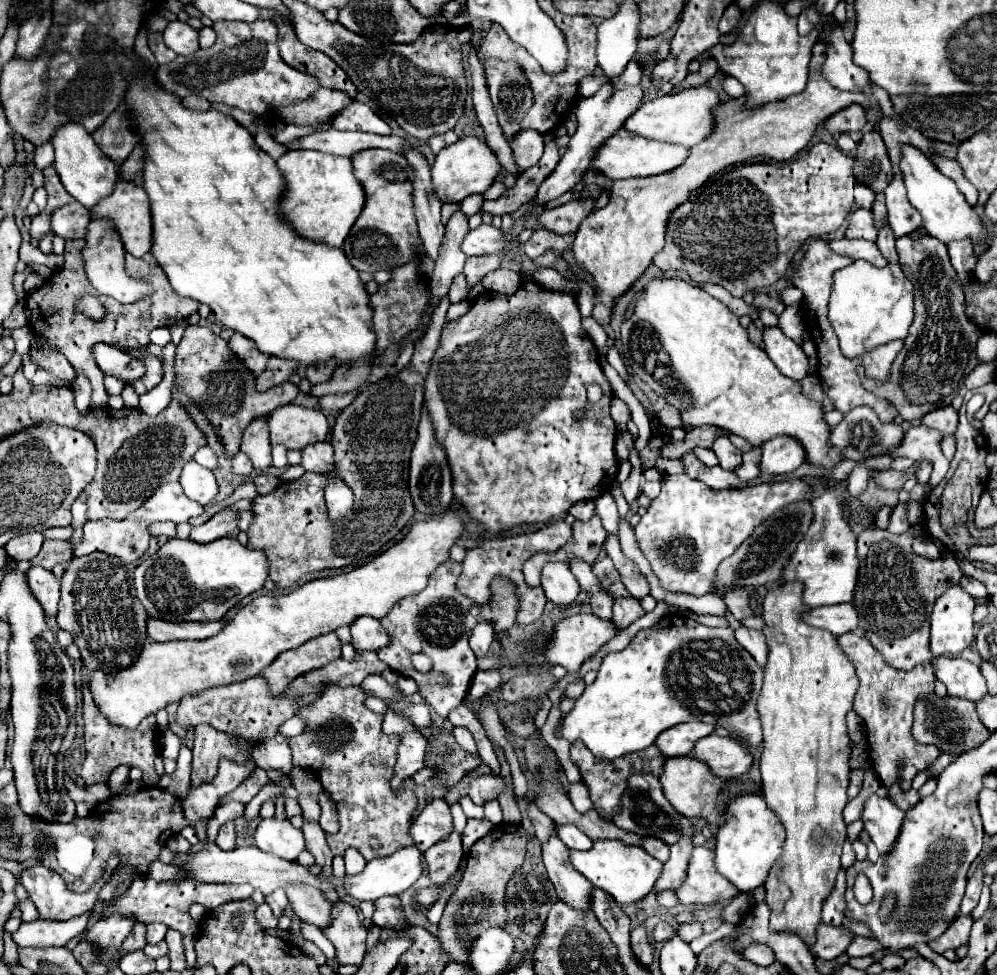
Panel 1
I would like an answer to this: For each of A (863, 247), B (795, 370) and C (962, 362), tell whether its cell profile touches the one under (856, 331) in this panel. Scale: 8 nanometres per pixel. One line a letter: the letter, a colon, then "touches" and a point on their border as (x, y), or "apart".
A: touches (873, 263)
B: apart
C: touches (910, 283)

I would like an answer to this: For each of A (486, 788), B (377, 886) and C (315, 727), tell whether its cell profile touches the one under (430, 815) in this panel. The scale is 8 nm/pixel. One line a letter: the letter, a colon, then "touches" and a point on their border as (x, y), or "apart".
A: apart
B: touches (418, 848)
C: touches (410, 834)

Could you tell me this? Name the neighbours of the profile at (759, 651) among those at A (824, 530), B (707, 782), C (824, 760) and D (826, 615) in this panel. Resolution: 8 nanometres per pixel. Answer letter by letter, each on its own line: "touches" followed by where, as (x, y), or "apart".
A: apart
B: apart
C: touches (767, 647)
D: apart

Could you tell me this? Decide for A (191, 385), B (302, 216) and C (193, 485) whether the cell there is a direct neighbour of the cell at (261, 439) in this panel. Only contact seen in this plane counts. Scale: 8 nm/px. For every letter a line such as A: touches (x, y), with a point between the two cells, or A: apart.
A: touches (247, 427)
B: apart
C: apart

